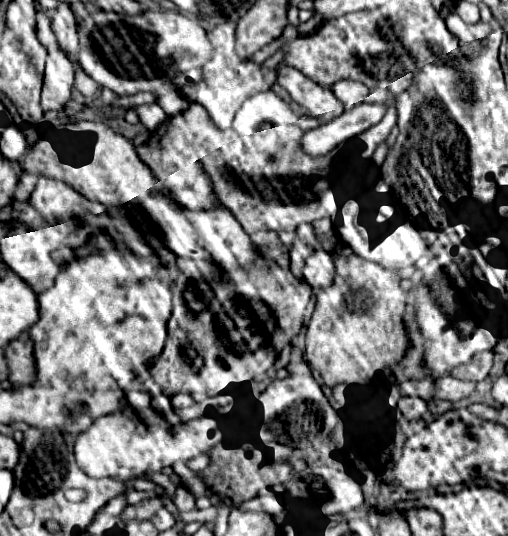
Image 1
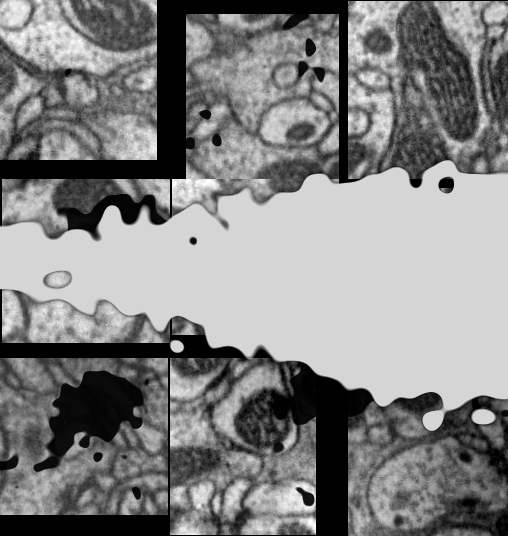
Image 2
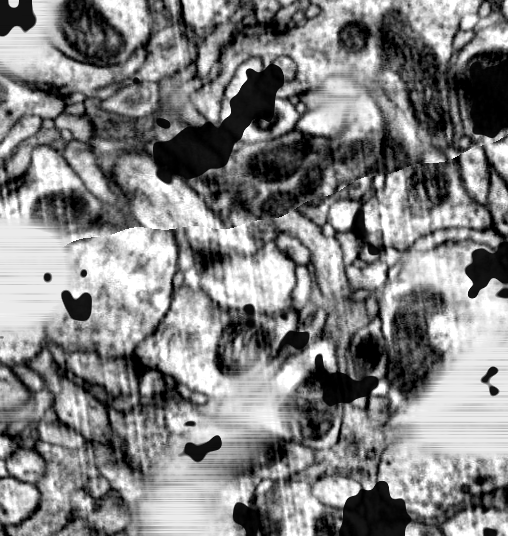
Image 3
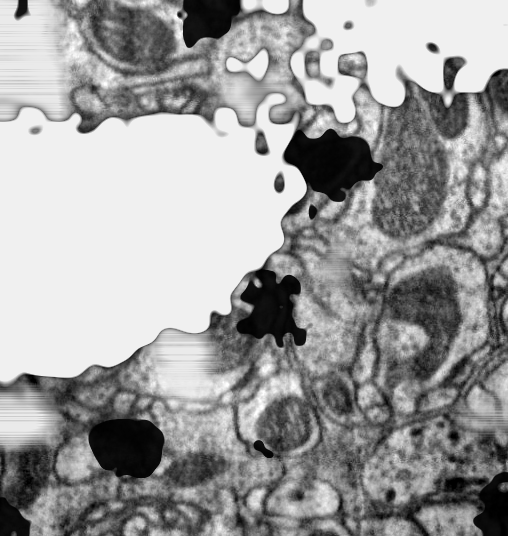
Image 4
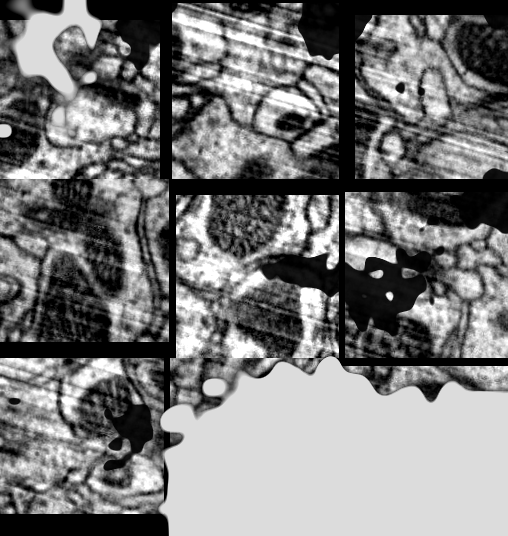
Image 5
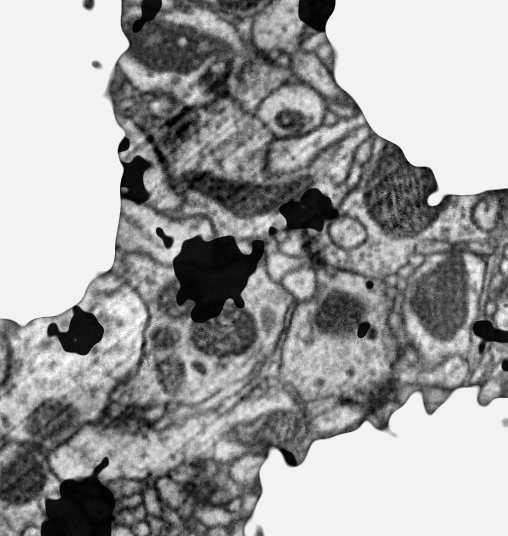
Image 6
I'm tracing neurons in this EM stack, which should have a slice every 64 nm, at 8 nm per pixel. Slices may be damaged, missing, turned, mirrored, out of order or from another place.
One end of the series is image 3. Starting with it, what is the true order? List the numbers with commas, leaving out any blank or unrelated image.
3, 2, 4, 5, 1, 6

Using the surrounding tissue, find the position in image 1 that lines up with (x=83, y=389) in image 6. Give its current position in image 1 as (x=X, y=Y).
(x=105, y=381)

